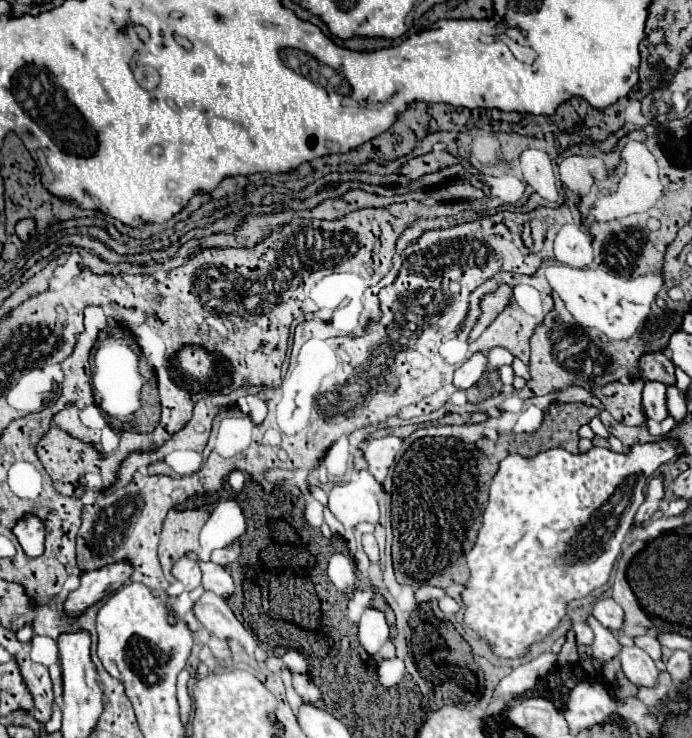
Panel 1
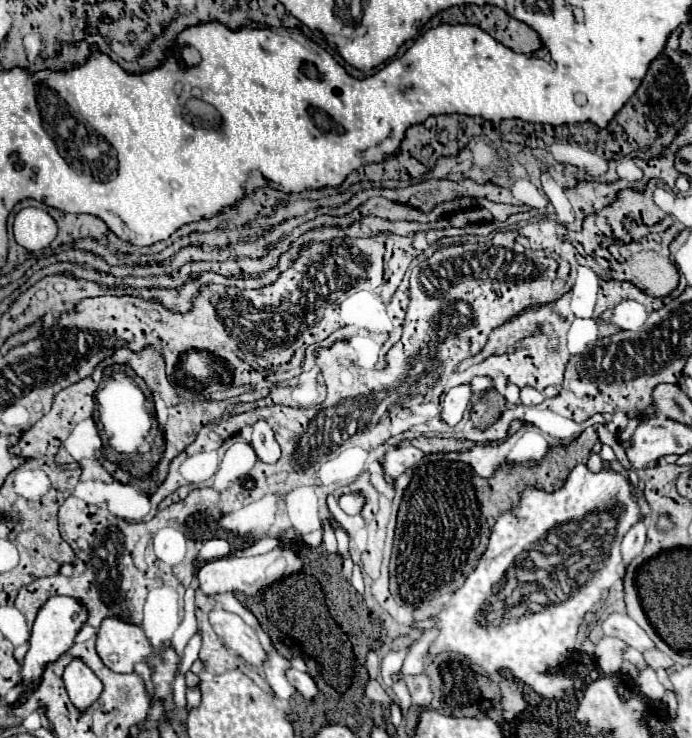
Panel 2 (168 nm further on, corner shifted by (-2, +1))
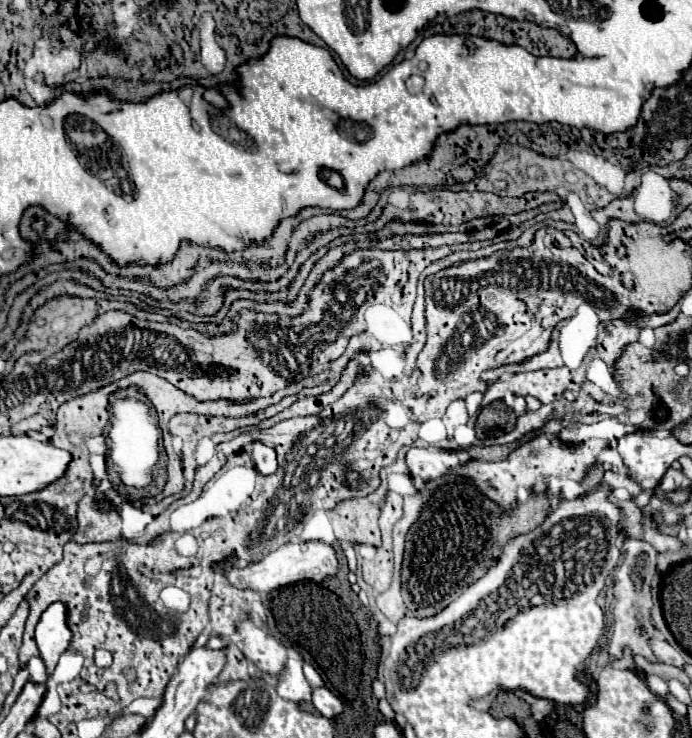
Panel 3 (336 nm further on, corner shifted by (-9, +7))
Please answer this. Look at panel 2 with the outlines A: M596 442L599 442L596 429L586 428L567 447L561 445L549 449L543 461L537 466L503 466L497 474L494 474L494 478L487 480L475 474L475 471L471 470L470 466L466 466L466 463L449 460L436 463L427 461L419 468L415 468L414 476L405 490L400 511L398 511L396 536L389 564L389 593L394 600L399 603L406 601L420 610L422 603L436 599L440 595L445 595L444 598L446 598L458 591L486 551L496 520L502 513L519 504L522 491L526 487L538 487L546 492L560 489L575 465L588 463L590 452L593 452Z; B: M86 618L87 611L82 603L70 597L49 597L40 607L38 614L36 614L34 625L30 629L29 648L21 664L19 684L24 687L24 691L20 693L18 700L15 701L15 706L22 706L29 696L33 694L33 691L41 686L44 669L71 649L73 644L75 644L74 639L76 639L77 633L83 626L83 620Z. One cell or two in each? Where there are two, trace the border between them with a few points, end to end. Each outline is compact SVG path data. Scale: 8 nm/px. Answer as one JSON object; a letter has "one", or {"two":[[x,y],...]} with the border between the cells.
{"A":"one","B":"one"}

